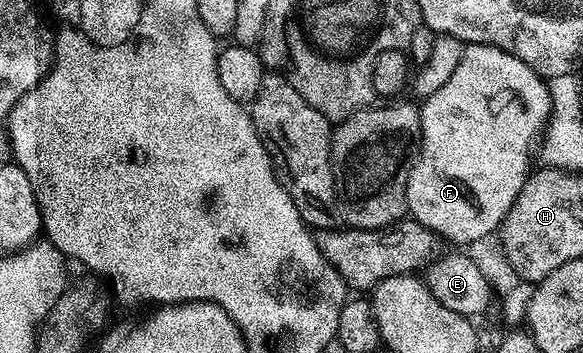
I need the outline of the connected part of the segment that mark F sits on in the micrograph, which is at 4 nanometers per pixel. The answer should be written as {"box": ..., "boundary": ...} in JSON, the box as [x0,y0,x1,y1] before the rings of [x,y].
{"box":[406,44,550,247],"boundary":[[[465,44],[462,51],[462,59],[458,62],[458,67],[454,70],[454,75],[450,75],[450,83],[445,83],[439,91],[434,91],[434,95],[423,98],[419,106],[420,111],[420,151],[418,160],[412,165],[412,170],[408,176],[408,186],[406,187],[406,199],[408,200],[408,213],[411,220],[417,221],[419,225],[425,225],[437,238],[453,241],[453,246],[468,247],[471,241],[480,241],[483,237],[488,237],[497,232],[505,214],[512,205],[516,195],[527,180],[530,174],[528,167],[528,147],[532,139],[537,138],[538,132],[543,128],[550,112],[550,102],[548,100],[547,86],[545,78],[539,77],[530,66],[522,63],[514,55],[502,51],[493,45],[469,45]]]}

